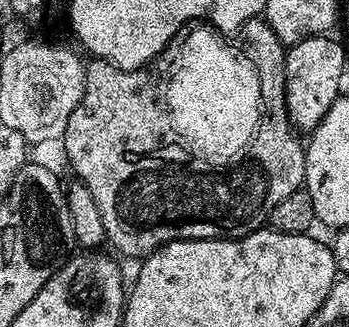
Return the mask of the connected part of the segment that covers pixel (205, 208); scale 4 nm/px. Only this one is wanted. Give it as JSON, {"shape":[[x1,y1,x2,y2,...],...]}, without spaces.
{"shape":[[91,59,86,64,84,94,76,110,72,110,72,118,68,118,68,126,60,141,78,175,75,177,88,186,88,194,96,198,109,247,114,247,115,253,145,258,177,240,239,240,259,231,269,221,273,208,284,202,288,194,299,191,306,178,306,149,303,141,298,141,300,136,294,125,290,120,274,120,267,115,250,141,250,163,243,163,237,169,239,172,227,180,213,180,202,172,189,172,174,164,162,164,158,152,176,140,176,133,170,110,164,106,163,89,156,81,150,80,148,73,146,70,117,68,107,60]]}

